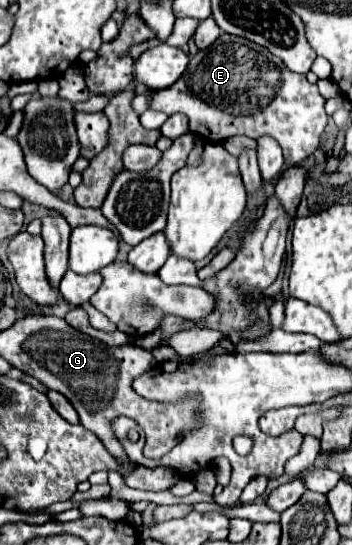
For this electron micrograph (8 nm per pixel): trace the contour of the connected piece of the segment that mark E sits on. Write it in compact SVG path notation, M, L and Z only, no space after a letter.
M221 33L221 37L207 49L193 55L185 73L169 89L151 91L141 83L133 87L135 95L149 97L149 109L167 115L185 113L189 117L191 133L221 143L233 135L263 137L271 135L283 149L287 165L301 165L321 141L327 125L325 99L319 95L317 85L311 85L305 75L285 69L279 57L273 57L261 45Z

